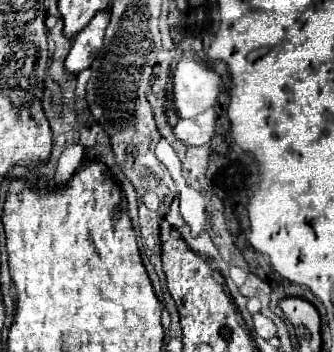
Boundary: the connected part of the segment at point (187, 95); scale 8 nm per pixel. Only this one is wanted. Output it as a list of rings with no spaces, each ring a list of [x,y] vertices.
[[[180,59],[172,75],[174,109],[180,119],[204,113],[216,103],[220,93],[220,75],[192,59]]]

